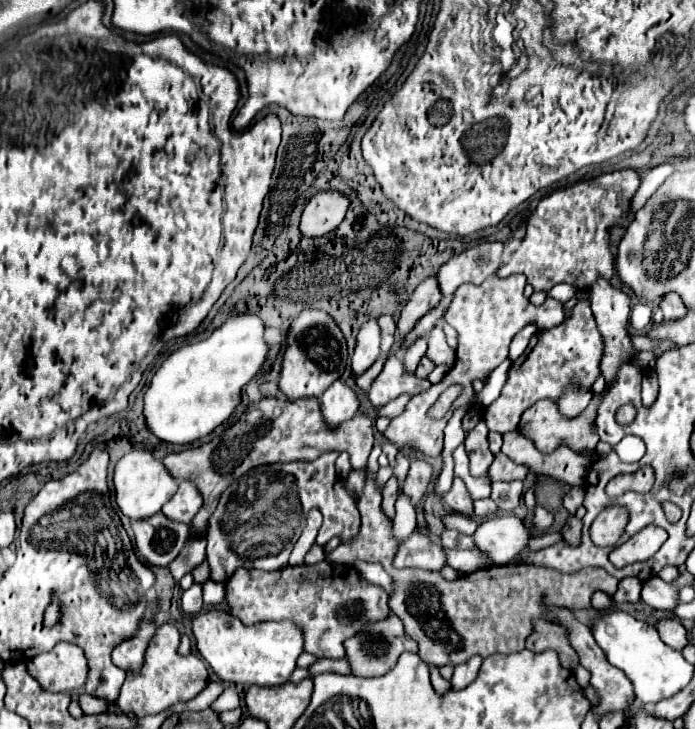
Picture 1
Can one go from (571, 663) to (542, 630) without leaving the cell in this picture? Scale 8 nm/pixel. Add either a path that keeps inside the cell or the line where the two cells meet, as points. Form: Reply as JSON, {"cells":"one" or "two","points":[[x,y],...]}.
{"cells":"one","points":[[561,645]]}

